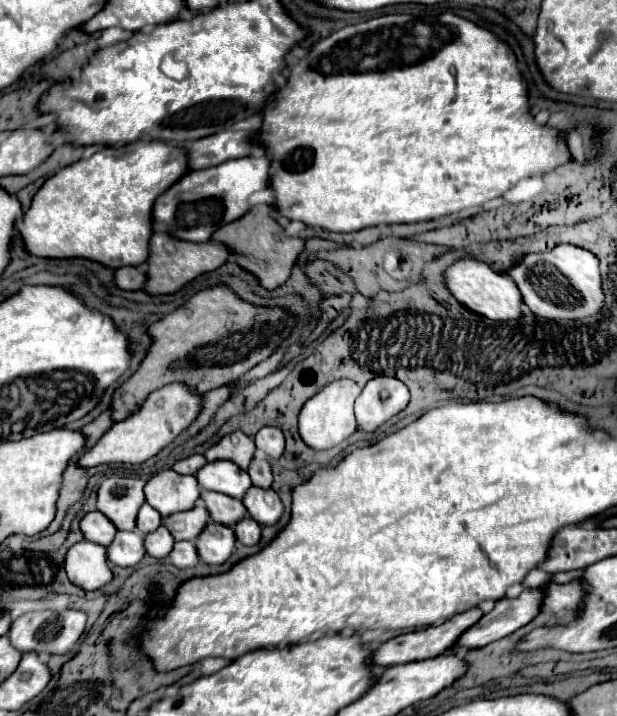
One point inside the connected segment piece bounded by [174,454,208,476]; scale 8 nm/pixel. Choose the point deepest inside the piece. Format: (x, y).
(191, 465)

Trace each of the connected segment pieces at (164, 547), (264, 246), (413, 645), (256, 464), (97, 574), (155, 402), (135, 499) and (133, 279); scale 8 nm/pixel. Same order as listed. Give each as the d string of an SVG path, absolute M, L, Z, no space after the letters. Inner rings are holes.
M164 524L154 534L144 536L146 552L154 558L166 558L170 554L170 548L174 548L174 542L174 536L170 534L170 530L166 530Z
M274 204L252 206L252 210L246 216L230 222L228 226L222 226L212 238L212 240L218 240L218 242L230 246L236 254L242 254L244 258L236 258L236 262L242 268L246 268L252 274L256 274L260 284L264 288L268 288L268 290L284 284L290 278L298 256L306 248L306 240L302 240L302 238L286 238L284 236L284 226L278 222L276 212L278 210L276 210Z
M474 608L474 610L468 610L468 612L464 612L464 614L454 616L454 618L450 618L450 620L444 620L442 624L432 624L432 626L422 628L422 630L416 630L416 632L400 634L400 636L388 640L386 644L382 644L382 646L374 652L372 662L378 664L378 666L390 666L390 664L400 664L400 662L428 660L428 658L440 656L440 654L452 650L452 646L458 642L458 638L460 638L470 626L474 626L474 622L478 622L482 616L484 616L484 612L482 612L480 608Z
M254 458L250 468L248 468L248 474L250 474L254 486L258 486L258 488L272 488L272 482L274 482L272 468L270 468L270 464L264 458Z
M86 540L74 544L68 550L66 572L70 582L84 590L98 590L114 578L106 558L106 548Z
M170 384L154 394L148 396L148 400L142 404L138 412L134 412L130 418L116 422L104 436L102 440L88 450L78 462L80 466L98 466L98 464L112 464L112 462L122 462L122 464L142 464L148 458L156 456L162 452L168 444L172 444L184 430L192 426L192 422L200 416L202 412L202 402L204 396L190 390L186 384Z
M110 476L98 488L98 510L106 514L118 530L136 530L136 516L146 502L146 480Z
M124 266L116 272L116 284L124 290L138 290L144 288L148 282L146 272L142 272L140 268L132 268L132 266Z

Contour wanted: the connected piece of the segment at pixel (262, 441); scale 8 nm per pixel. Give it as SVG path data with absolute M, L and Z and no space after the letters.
M264 426L258 434L256 434L256 448L262 450L266 456L270 458L280 458L282 450L284 450L284 434L282 430L274 428L274 426Z

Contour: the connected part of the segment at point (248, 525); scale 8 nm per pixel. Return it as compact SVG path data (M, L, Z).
M244 518L242 522L238 522L234 526L234 532L236 532L238 542L242 542L244 546L256 546L260 542L260 538L262 538L260 524L254 522L252 518Z

